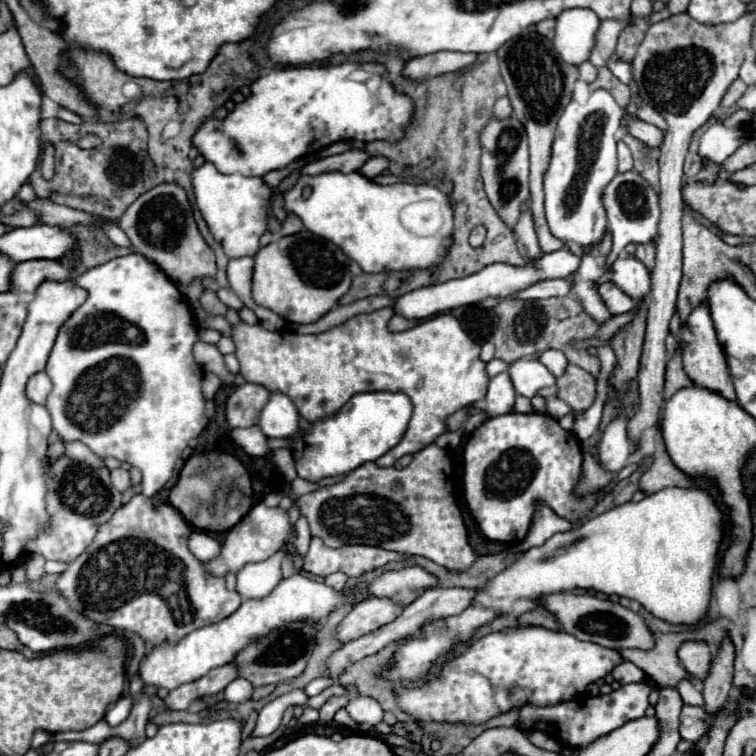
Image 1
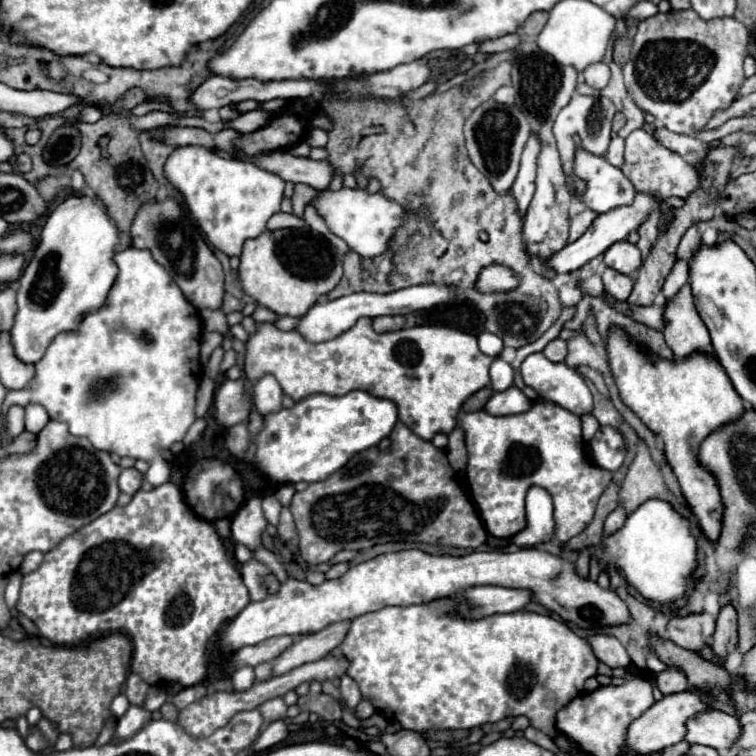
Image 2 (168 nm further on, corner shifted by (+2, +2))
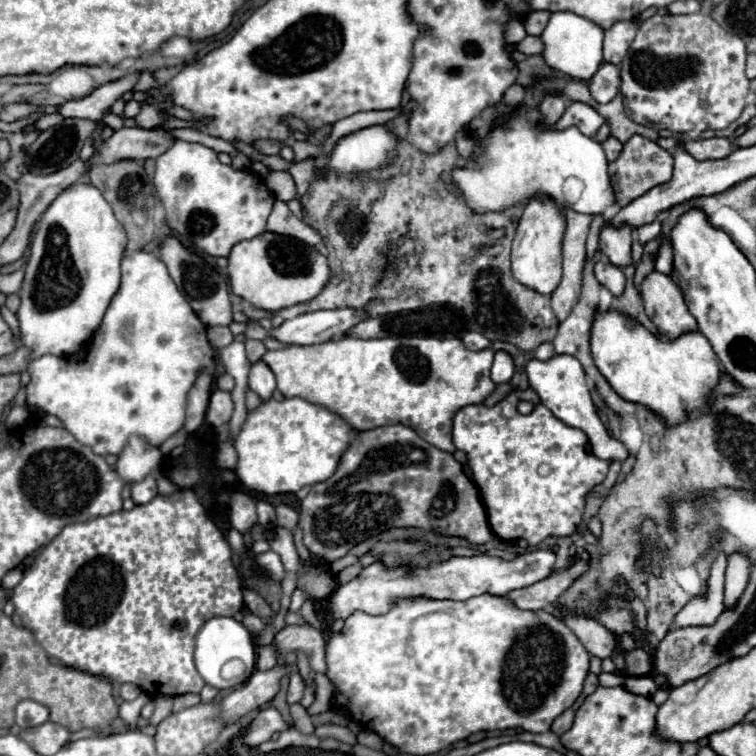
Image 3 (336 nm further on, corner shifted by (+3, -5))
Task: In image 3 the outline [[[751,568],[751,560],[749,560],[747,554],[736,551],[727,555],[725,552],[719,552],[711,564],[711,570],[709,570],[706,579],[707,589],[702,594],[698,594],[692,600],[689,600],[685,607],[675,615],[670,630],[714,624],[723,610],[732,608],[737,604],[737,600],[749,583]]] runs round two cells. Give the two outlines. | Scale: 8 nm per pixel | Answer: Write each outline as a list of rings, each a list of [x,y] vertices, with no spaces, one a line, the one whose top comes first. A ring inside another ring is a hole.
[[[733,552],[728,555],[724,585],[724,604],[726,608],[732,608],[743,594],[749,583],[751,572],[751,560],[743,552]]]
[[[719,552],[711,564],[707,581],[707,589],[689,600],[685,607],[675,615],[670,630],[696,626],[710,626],[719,618],[724,604],[724,585],[728,555]]]

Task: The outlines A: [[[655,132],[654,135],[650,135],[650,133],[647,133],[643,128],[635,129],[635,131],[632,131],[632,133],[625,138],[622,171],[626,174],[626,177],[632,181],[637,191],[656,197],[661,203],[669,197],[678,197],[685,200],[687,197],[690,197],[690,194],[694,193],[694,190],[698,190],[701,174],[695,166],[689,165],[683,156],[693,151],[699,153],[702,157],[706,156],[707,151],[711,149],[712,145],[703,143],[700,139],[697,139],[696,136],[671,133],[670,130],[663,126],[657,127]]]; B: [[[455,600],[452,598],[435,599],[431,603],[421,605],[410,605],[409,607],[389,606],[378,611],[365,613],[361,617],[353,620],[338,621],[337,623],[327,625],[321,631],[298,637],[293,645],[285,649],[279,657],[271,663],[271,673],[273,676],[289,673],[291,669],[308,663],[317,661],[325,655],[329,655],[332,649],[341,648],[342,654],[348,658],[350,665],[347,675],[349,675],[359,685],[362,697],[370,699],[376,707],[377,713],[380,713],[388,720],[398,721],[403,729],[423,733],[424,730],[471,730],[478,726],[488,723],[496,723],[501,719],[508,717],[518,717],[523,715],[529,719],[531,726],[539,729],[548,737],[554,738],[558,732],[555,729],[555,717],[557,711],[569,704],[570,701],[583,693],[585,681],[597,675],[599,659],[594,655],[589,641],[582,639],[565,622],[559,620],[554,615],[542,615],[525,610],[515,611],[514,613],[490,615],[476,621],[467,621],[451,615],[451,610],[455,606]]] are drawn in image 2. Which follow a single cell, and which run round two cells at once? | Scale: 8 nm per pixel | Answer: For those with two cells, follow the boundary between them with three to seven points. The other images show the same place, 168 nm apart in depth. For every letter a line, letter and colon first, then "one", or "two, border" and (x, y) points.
A: two, border (653, 135), (662, 145), (682, 156)
B: two, border (352, 620), (339, 645), (340, 647)

